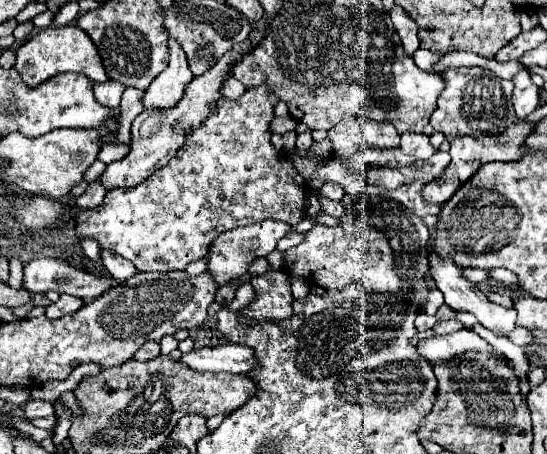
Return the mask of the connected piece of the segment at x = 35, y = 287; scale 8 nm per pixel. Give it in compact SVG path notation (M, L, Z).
M40 257L24 267L24 287L32 293L68 293L90 303L114 285L114 277L94 275L90 271L76 269L74 265L68 265L64 259Z

